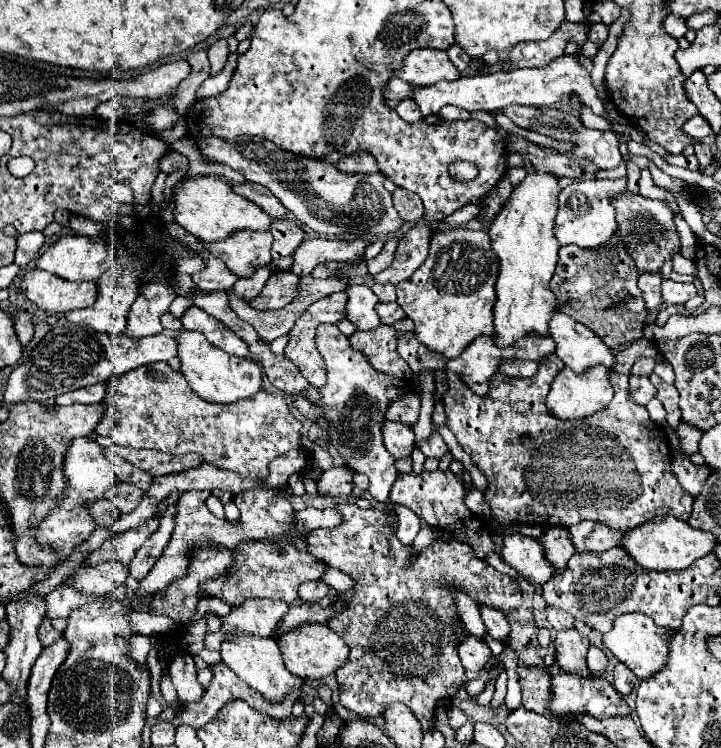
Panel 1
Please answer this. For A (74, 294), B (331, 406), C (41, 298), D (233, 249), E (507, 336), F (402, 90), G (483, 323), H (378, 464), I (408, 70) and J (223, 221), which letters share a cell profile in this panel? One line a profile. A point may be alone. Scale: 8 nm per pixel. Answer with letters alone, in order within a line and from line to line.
A C
B H
D
E
F
G
I
J

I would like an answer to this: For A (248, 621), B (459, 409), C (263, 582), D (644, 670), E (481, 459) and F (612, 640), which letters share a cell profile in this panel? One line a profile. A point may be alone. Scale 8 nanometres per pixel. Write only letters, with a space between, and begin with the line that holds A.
A
B E
C
D F

